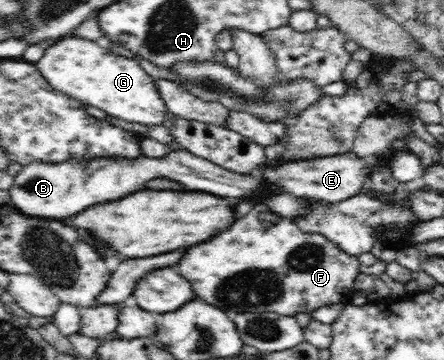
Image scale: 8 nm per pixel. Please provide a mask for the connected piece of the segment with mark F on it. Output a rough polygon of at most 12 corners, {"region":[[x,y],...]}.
{"region":[[254,209],[176,269],[222,311],[347,302],[358,258]]}

